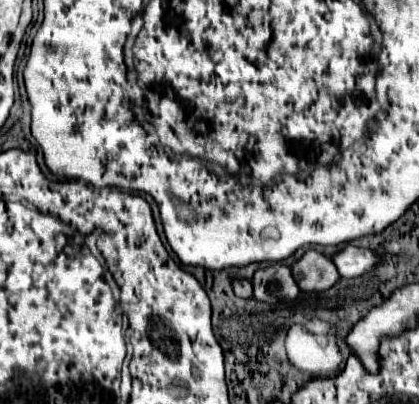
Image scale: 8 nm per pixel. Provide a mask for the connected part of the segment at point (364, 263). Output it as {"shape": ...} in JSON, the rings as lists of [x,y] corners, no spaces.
{"shape":[[[348,245],[342,251],[338,251],[332,257],[332,261],[336,263],[338,273],[342,277],[360,277],[360,275],[372,271],[374,267],[378,267],[380,257],[370,249],[360,249],[360,247]]]}

